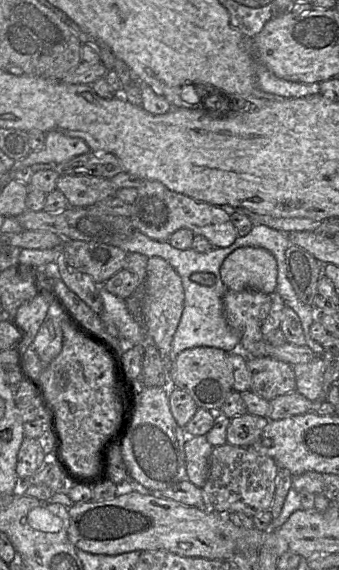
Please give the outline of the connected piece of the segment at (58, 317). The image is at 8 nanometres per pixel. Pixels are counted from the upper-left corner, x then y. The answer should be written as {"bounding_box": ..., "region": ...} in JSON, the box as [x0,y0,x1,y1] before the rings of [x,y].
{"bounding_box":[24,300,76,378],"region":[[[62,300],[49,306],[47,316],[34,341],[24,350],[25,367],[34,378],[39,378],[42,369],[55,359],[62,349],[63,321],[74,331],[76,328],[73,314]]]}

